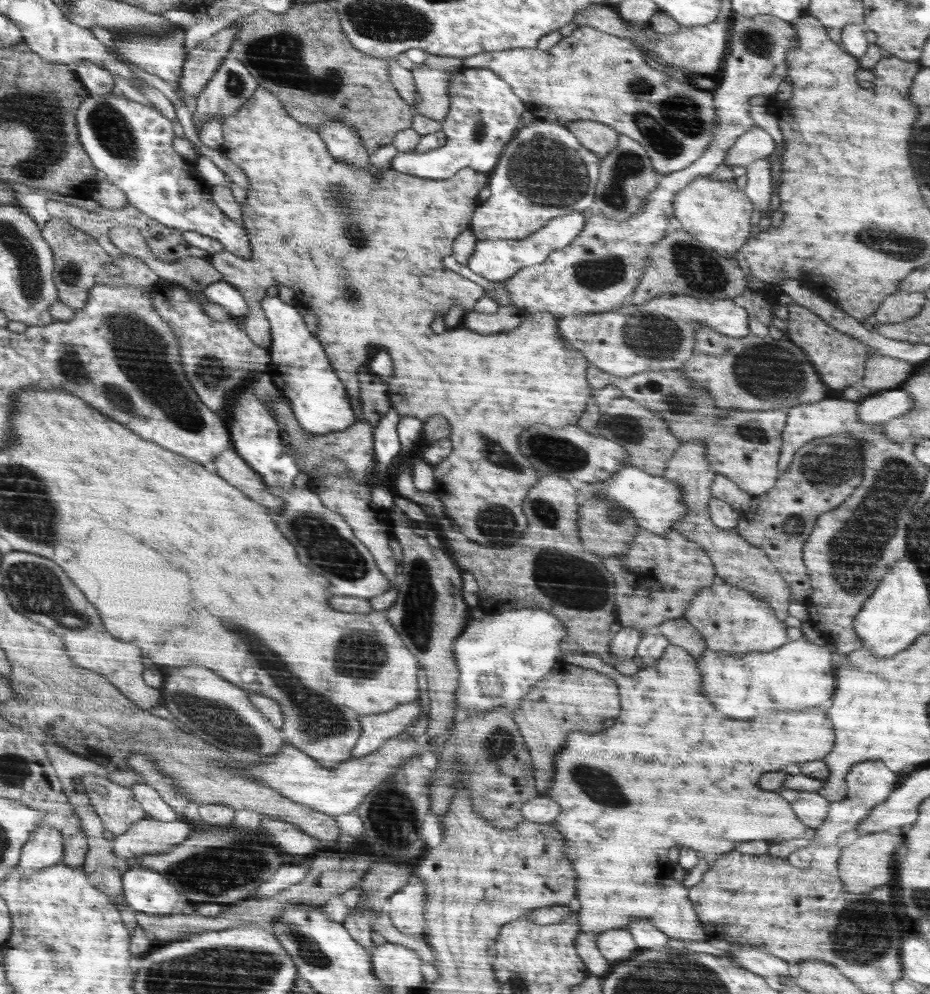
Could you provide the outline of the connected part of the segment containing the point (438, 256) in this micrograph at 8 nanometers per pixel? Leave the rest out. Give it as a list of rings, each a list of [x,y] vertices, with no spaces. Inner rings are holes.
[[[260,87],[246,104],[243,104],[222,122],[221,127],[223,144],[219,149],[220,152],[226,154],[230,160],[244,171],[252,186],[250,190],[246,190],[246,204],[241,206],[243,227],[247,230],[247,235],[250,238],[252,256],[251,258],[243,258],[243,255],[236,255],[232,254],[231,251],[222,250],[211,255],[208,261],[222,274],[221,280],[239,288],[240,292],[244,294],[243,297],[250,303],[250,314],[243,319],[246,333],[256,345],[268,348],[271,343],[271,330],[260,302],[263,301],[269,287],[274,286],[274,284],[288,286],[294,293],[296,292],[296,296],[300,300],[306,300],[307,308],[310,308],[318,316],[320,342],[323,343],[328,358],[334,363],[339,379],[344,383],[344,386],[347,386],[348,395],[351,395],[351,402],[354,402],[355,414],[358,419],[363,418],[363,410],[357,374],[364,365],[370,366],[370,350],[372,348],[381,346],[382,349],[385,349],[390,355],[391,364],[394,366],[391,370],[390,384],[388,384],[390,408],[393,408],[401,418],[415,416],[426,420],[428,417],[435,416],[435,414],[441,414],[449,422],[451,433],[448,439],[452,443],[451,453],[443,461],[432,464],[435,476],[435,486],[432,492],[444,503],[446,517],[456,523],[460,527],[460,531],[466,534],[472,542],[478,542],[480,546],[488,546],[492,549],[514,546],[515,542],[523,537],[528,527],[522,509],[524,498],[526,498],[528,490],[540,481],[540,478],[547,478],[540,471],[535,470],[535,467],[530,463],[530,459],[524,458],[524,455],[520,454],[522,452],[522,449],[518,448],[520,436],[522,436],[524,429],[530,429],[532,425],[545,424],[554,428],[576,425],[587,408],[587,402],[592,395],[592,388],[587,381],[588,360],[582,351],[579,351],[575,346],[572,346],[572,343],[562,337],[559,333],[559,319],[552,313],[546,311],[531,313],[527,319],[520,323],[520,326],[512,330],[500,331],[499,336],[493,334],[482,335],[461,327],[454,329],[452,332],[439,335],[429,327],[436,314],[444,314],[445,316],[452,304],[460,304],[464,311],[469,312],[473,310],[476,301],[484,296],[482,286],[478,286],[475,282],[460,276],[453,270],[448,270],[443,265],[442,259],[452,254],[454,239],[471,224],[471,218],[480,203],[478,201],[478,192],[489,184],[490,173],[482,173],[474,169],[462,169],[452,178],[432,180],[404,174],[393,168],[376,168],[371,164],[368,168],[359,168],[358,166],[352,166],[351,163],[341,162],[335,156],[332,156],[324,138],[315,129],[292,118],[283,102],[275,94]]]

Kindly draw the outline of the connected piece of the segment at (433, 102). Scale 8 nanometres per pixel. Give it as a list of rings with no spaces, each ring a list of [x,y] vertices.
[[[426,66],[426,68],[413,68],[411,74],[414,85],[416,85],[417,96],[419,96],[419,99],[415,102],[416,106],[413,108],[414,112],[432,120],[443,120],[450,112],[451,97],[448,90],[451,89],[452,76],[456,74],[456,71],[440,71]]]

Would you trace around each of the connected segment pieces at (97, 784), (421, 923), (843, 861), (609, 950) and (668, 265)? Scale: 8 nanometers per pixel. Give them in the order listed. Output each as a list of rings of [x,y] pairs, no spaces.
[[[82,774],[79,779],[103,827],[115,836],[126,833],[135,822],[142,821],[146,817],[146,811],[134,797],[131,787],[122,786],[109,778],[94,774]]]
[[[414,876],[410,882],[396,891],[386,900],[385,909],[390,915],[393,926],[406,936],[422,938],[426,932],[426,920],[424,920],[424,900],[427,896],[427,887]]]
[[[878,832],[878,834],[860,835],[843,847],[840,844],[837,876],[844,883],[844,890],[854,894],[862,894],[862,892],[874,890],[876,886],[888,884],[892,880],[892,874],[894,874],[896,848],[902,842],[904,842],[904,836],[890,834],[890,832]]]
[[[626,928],[600,933],[595,938],[595,943],[602,956],[612,964],[622,962],[624,960],[620,958],[628,958],[638,951],[633,936]]]
[[[669,230],[651,248],[643,276],[639,279],[633,295],[622,305],[642,305],[653,298],[673,295],[688,295],[703,301],[734,300],[746,290],[747,280],[737,257],[724,258],[713,248],[706,246],[688,231]]]

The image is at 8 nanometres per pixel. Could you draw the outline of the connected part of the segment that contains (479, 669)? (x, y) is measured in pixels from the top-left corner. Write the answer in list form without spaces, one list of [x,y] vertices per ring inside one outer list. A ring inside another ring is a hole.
[[[541,608],[506,609],[502,613],[486,615],[480,621],[474,620],[467,630],[464,630],[455,644],[455,659],[459,667],[459,688],[456,689],[456,720],[462,721],[470,716],[474,717],[480,713],[491,712],[492,709],[510,707],[518,709],[518,702],[530,688],[540,682],[548,673],[562,660],[562,642],[567,637],[567,630],[556,615]],[[484,674],[496,674],[502,682],[500,692],[484,694],[480,688],[480,680]]]

